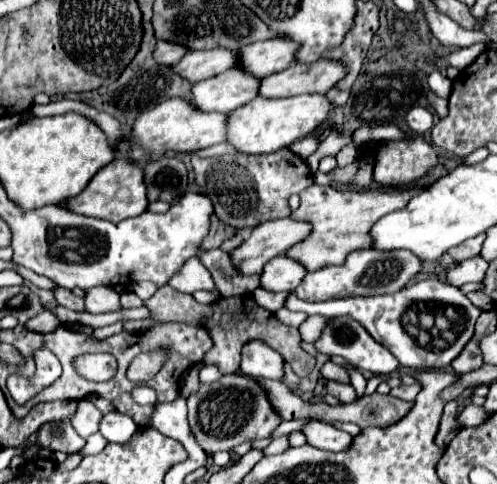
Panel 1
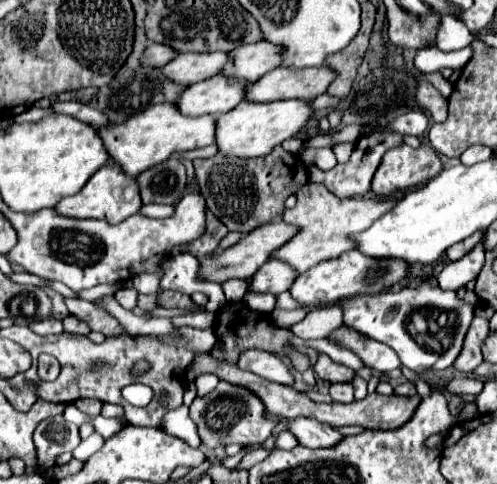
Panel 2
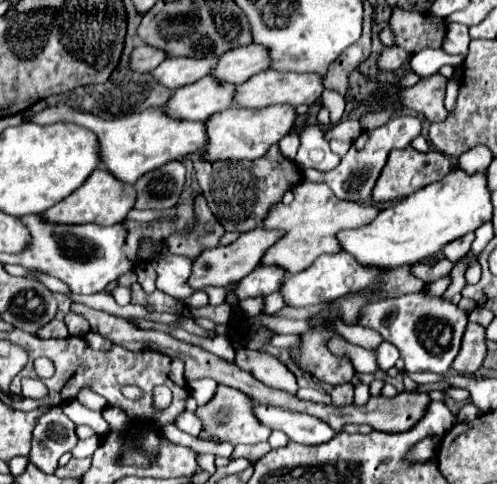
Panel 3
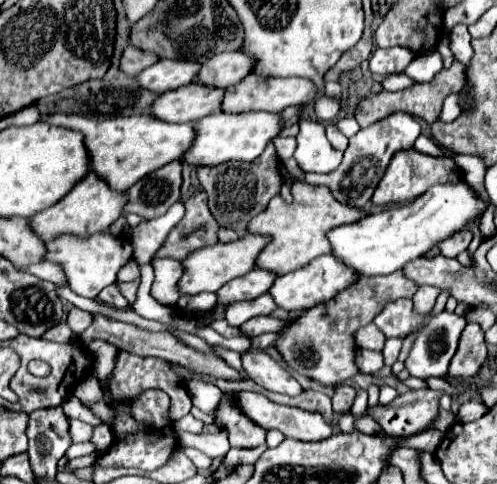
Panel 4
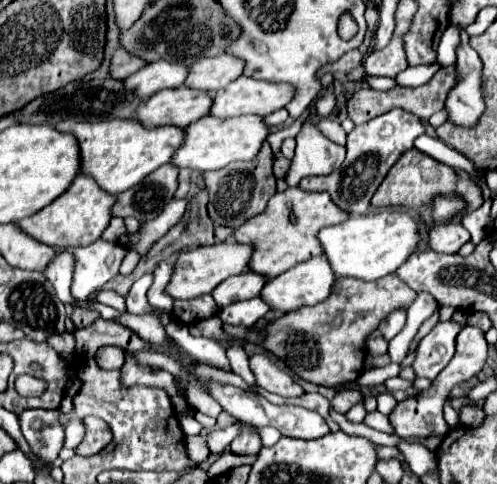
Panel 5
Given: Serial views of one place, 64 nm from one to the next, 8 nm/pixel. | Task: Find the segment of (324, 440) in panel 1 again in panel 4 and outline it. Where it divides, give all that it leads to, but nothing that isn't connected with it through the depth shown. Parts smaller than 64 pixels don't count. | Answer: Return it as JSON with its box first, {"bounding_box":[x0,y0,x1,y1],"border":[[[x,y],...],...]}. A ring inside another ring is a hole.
{"bounding_box":[232,392,334,442],"border":[[[236,392],[232,400],[234,400],[234,406],[252,422],[256,422],[266,430],[276,428],[286,438],[316,442],[316,440],[328,438],[334,432],[334,428],[326,424],[318,412],[308,412],[296,406],[274,404],[262,394]]]}

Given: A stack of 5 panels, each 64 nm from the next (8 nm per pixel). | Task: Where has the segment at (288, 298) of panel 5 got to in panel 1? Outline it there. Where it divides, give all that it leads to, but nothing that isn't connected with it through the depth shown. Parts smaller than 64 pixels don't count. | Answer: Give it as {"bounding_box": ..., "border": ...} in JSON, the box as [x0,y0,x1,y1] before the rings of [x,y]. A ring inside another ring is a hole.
{"bounding_box":[294,250,422,302],"border":[[[356,250],[346,256],[346,262],[340,266],[324,266],[316,272],[308,272],[300,286],[294,290],[294,294],[302,300],[320,302],[320,300],[334,300],[334,298],[348,298],[348,296],[374,296],[374,294],[394,294],[400,288],[404,288],[418,272],[422,260],[416,260],[412,252],[378,252],[378,250]]]}

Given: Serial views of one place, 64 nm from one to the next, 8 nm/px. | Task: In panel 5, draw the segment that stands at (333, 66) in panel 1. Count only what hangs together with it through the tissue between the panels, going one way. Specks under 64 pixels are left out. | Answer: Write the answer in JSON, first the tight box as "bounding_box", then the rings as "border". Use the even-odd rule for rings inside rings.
{"bounding_box":[210,76,292,118],"border":[[[240,76],[236,82],[228,84],[228,88],[214,94],[210,114],[216,118],[234,118],[244,114],[268,116],[284,108],[290,98],[292,88],[288,84],[268,84]]]}

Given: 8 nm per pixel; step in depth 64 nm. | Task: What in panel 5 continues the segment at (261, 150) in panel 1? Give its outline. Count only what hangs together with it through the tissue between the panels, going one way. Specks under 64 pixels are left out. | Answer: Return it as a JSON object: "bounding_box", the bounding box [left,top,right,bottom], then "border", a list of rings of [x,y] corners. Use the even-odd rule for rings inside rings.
{"bounding_box":[172,116,268,172],"border":[[[204,116],[184,128],[184,140],[180,148],[176,148],[172,164],[176,164],[176,168],[192,168],[200,172],[218,170],[230,162],[254,158],[266,136],[268,136],[268,126],[262,122],[260,116],[236,116],[228,120]]]}

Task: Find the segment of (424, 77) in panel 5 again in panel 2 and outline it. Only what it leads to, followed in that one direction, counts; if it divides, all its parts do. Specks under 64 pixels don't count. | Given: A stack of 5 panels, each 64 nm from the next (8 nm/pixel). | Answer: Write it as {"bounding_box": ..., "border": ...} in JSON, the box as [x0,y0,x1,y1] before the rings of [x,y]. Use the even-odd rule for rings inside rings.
{"bounding_box":[414,48,472,74],"border":[[[424,48],[424,50],[418,50],[414,58],[414,68],[422,74],[432,74],[432,72],[438,72],[440,68],[462,70],[470,56],[472,56],[470,48],[464,48],[458,52],[442,52],[440,48]]]}

